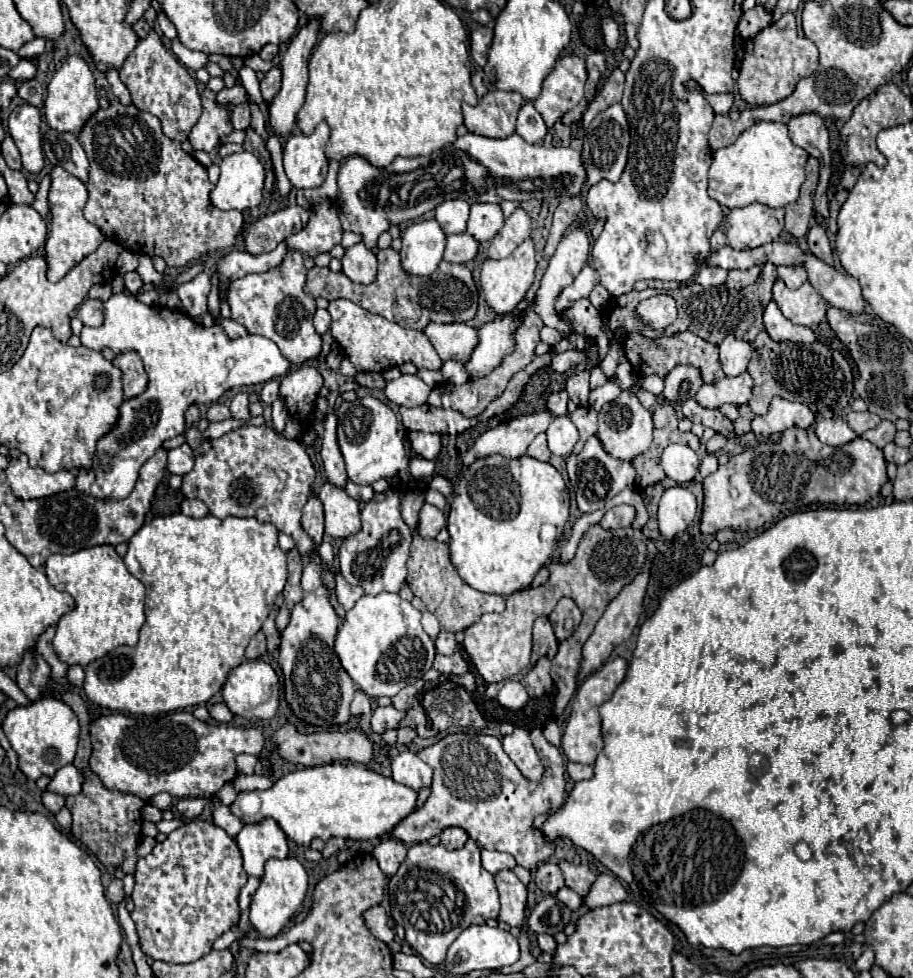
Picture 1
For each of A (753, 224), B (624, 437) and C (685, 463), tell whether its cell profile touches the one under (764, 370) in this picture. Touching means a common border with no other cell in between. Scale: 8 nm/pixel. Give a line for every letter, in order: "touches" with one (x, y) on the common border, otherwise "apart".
A: apart
B: apart
C: apart

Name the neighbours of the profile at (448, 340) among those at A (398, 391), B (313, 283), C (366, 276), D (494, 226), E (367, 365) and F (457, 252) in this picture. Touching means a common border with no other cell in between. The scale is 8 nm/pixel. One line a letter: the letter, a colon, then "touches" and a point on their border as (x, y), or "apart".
A: apart
B: touches (443, 323)
C: apart
D: apart
E: touches (432, 346)
F: apart

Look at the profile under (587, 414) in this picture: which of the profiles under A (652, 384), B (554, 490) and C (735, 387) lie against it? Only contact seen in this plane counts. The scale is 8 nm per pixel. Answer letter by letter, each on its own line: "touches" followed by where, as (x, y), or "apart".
A: apart
B: apart
C: apart

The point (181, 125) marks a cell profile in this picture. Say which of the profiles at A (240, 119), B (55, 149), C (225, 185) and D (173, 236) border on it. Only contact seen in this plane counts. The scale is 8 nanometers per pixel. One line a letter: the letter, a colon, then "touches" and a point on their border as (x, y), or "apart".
A: apart
B: apart
C: apart
D: touches (160, 123)

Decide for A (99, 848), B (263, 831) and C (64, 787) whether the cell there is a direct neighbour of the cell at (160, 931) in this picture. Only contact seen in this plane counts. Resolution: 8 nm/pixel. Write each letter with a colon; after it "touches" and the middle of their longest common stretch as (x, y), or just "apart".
A: touches (136, 865)
B: touches (241, 856)
C: apart

